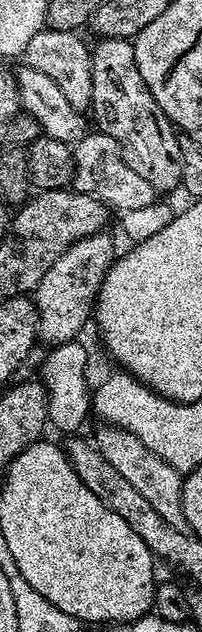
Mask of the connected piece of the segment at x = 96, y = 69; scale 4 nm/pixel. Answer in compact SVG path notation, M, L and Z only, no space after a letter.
M100 38L97 41L97 46L94 45L90 50L90 76L92 77L92 105L90 107L90 114L93 114L96 117L96 122L98 125L99 133L105 134L106 136L114 136L114 140L118 140L118 144L120 145L120 151L122 152L122 160L126 160L126 164L130 164L130 168L134 168L134 172L138 172L138 176L142 176L142 180L146 180L146 184L150 184L153 188L156 189L157 192L164 192L164 190L172 190L177 189L180 186L180 177L182 176L182 152L180 151L180 138L178 137L177 131L174 129L172 121L164 115L162 112L162 108L158 108L158 104L154 100L154 96L150 96L150 88L146 88L146 84L142 80L142 72L138 72L138 64L134 60L134 48L132 47L132 42L127 38Z

